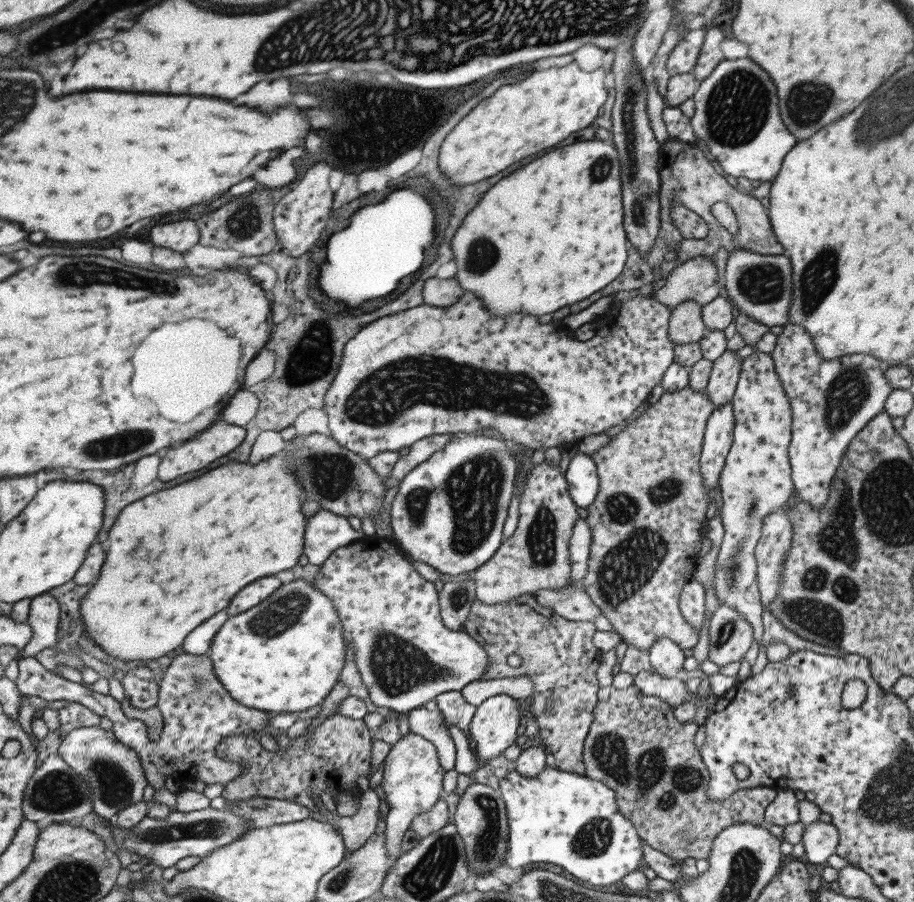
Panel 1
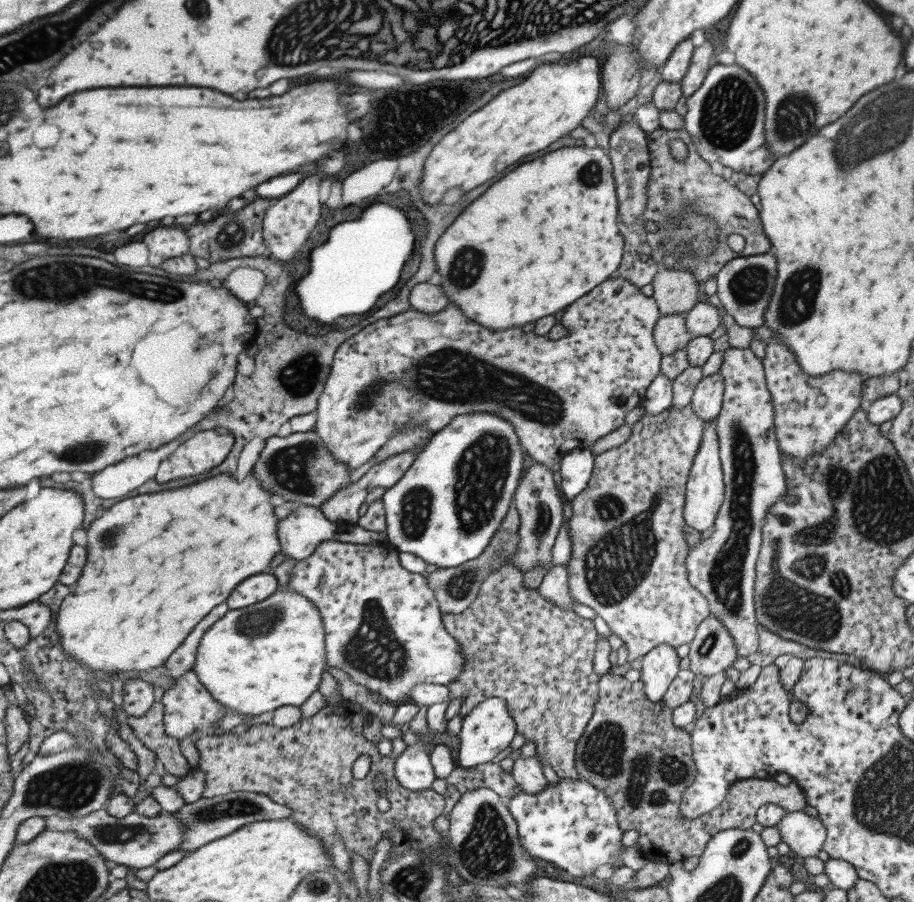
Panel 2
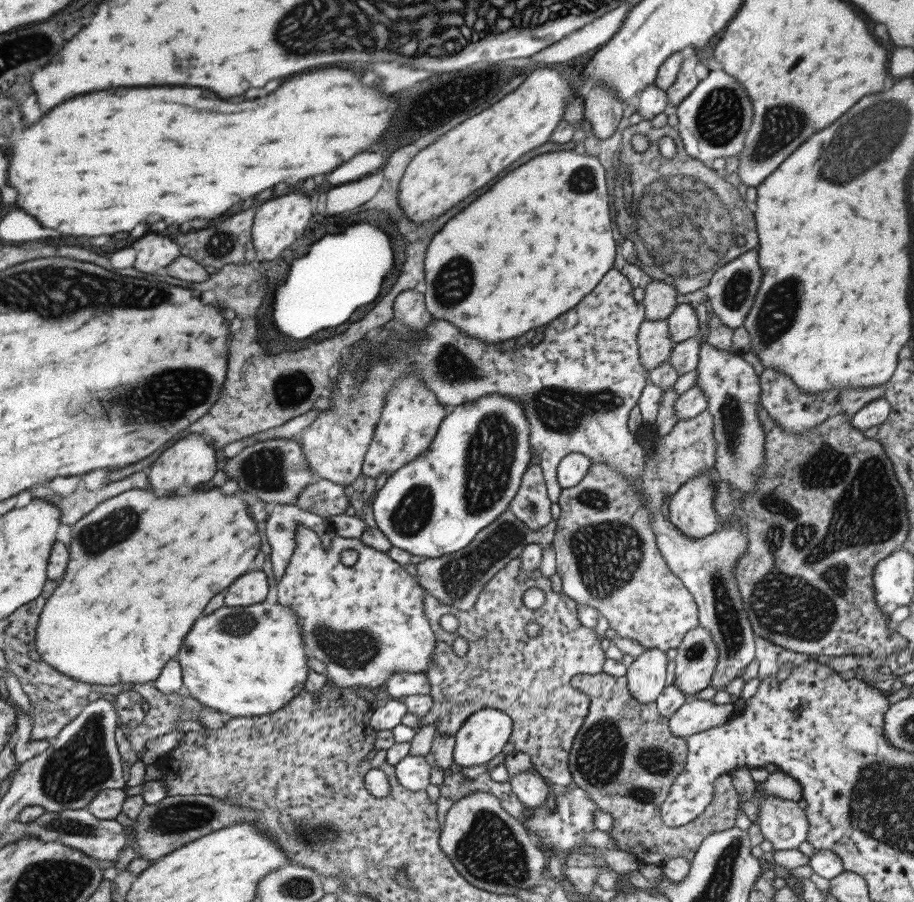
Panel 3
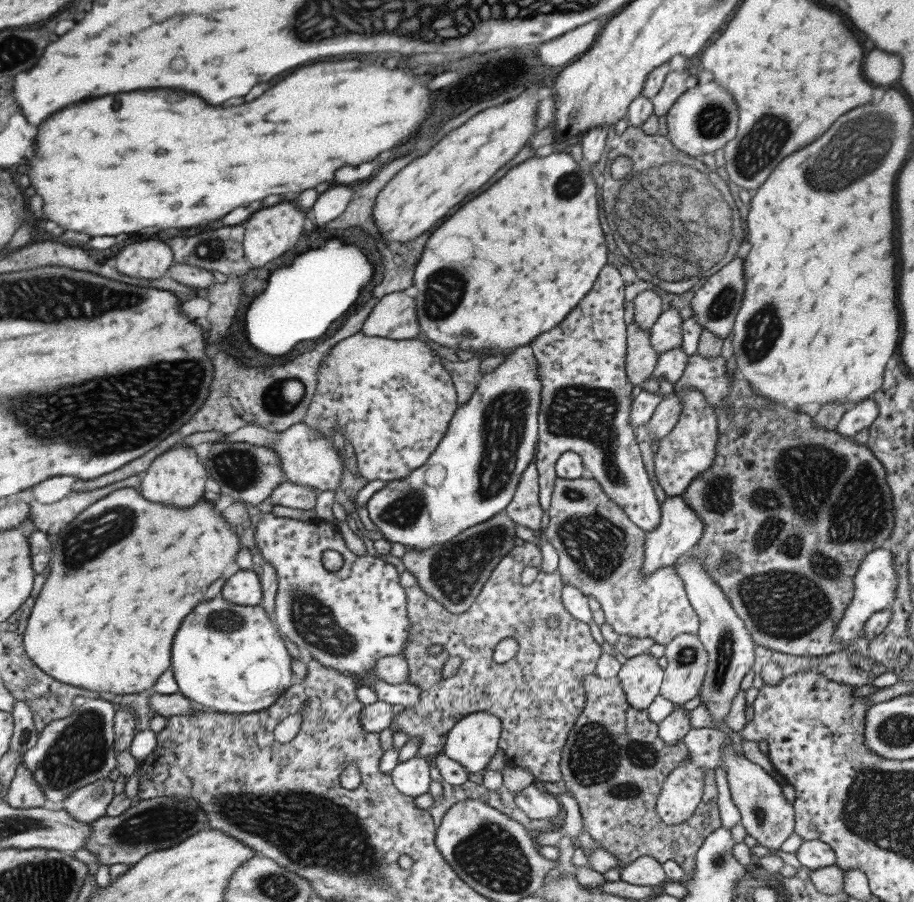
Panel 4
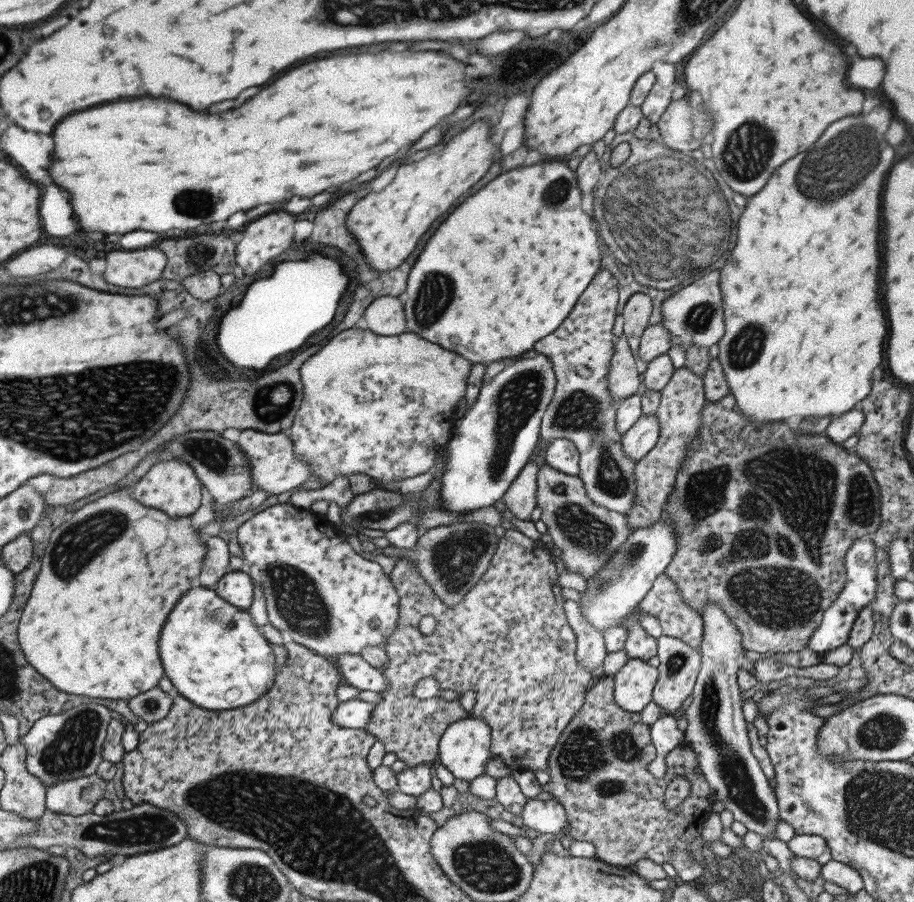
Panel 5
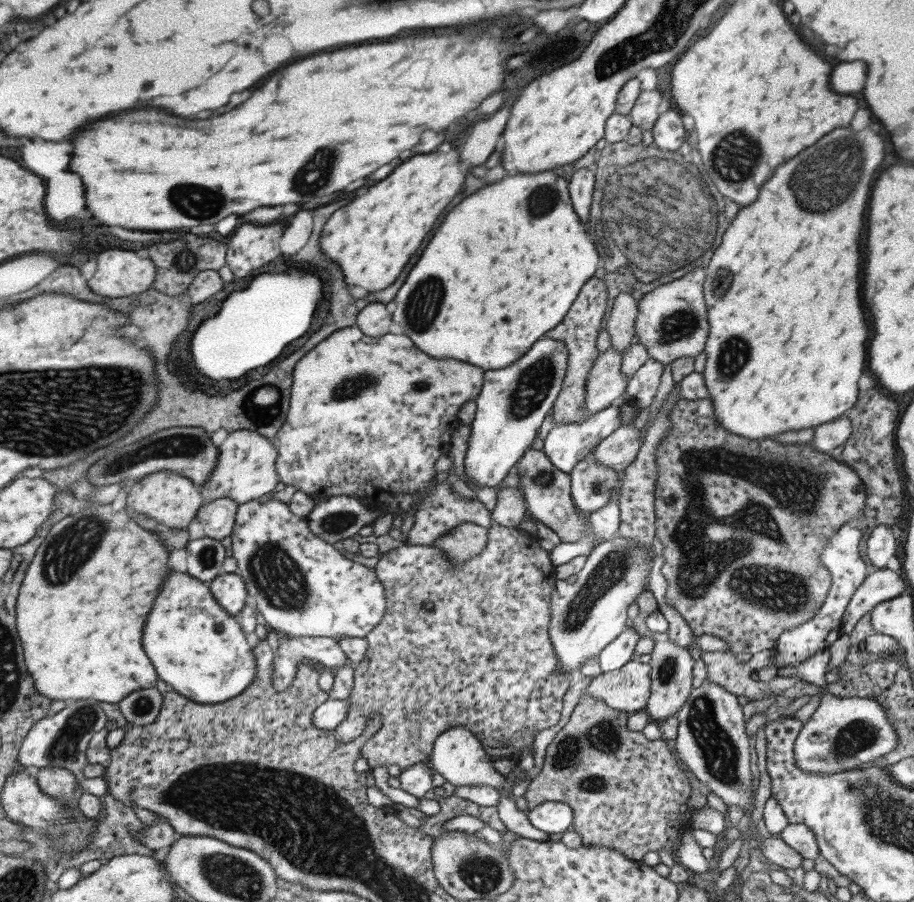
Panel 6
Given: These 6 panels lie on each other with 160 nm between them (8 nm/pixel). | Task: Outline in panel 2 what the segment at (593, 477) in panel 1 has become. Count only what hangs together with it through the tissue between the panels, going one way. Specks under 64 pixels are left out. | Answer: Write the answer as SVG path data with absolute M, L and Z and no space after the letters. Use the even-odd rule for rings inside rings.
M573 449L565 453L558 463L558 471L561 477L560 491L571 500L578 495L588 483L594 456L589 449Z

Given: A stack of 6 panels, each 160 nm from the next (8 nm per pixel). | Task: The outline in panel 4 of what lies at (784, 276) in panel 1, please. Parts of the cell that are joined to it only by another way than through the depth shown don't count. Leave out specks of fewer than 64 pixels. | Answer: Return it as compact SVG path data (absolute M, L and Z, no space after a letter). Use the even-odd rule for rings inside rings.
M735 257L727 264L724 264L721 269L718 269L713 275L703 281L703 286L693 294L689 309L693 320L701 326L701 329L713 333L719 339L725 339L732 333L732 324L736 317L737 310L741 306L741 298L743 298L743 272L741 272L743 264L741 258Z

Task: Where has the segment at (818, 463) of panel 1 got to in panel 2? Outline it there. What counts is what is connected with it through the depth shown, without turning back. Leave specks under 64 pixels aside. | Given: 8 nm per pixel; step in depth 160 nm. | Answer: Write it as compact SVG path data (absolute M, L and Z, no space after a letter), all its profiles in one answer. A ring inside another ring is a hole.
M777 339L768 340L762 358L765 386L773 407L773 424L781 454L795 459L802 467L809 455L824 451L836 437L846 420L861 409L861 383L864 376L856 372L832 370L821 376L805 374L796 363L794 354Z

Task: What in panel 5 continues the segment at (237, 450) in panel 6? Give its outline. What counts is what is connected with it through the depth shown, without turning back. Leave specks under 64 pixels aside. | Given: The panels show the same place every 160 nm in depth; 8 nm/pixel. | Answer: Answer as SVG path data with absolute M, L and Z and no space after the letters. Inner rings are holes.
M240 429L236 445L246 456L253 490L262 490L271 495L281 494L285 490L293 492L299 485L312 478L310 466L304 460L298 460L294 457L292 442L286 433L266 433Z

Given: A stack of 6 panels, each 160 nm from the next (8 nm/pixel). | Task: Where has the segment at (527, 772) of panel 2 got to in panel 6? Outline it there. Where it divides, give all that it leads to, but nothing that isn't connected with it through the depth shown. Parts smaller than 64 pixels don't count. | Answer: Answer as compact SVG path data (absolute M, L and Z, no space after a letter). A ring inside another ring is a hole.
M545 802L526 813L527 822L547 835L559 834L572 824L570 806L561 802Z

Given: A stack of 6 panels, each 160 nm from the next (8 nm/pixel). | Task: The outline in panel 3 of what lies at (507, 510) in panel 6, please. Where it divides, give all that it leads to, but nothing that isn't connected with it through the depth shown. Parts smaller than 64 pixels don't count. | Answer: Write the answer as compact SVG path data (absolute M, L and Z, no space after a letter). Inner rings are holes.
M531 465L522 474L519 488L508 504L508 511L528 529L537 530L551 521L544 478L539 466Z

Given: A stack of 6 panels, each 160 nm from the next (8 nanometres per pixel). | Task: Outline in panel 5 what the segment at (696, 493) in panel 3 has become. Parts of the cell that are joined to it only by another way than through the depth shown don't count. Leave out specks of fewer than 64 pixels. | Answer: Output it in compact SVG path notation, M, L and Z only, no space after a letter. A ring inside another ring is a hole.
M657 521L649 527L633 530L627 542L613 552L602 569L586 580L584 593L579 595L578 611L597 632L618 626L628 618L652 587L655 577L664 572L677 546L674 528L668 521Z

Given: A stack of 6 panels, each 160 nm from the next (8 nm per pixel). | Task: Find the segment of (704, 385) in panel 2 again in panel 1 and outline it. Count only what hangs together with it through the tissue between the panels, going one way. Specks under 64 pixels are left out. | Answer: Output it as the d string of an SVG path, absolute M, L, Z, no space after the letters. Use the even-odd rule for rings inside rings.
M725 349L725 352L712 362L704 393L714 408L732 400L741 366L741 358L733 355L732 351Z

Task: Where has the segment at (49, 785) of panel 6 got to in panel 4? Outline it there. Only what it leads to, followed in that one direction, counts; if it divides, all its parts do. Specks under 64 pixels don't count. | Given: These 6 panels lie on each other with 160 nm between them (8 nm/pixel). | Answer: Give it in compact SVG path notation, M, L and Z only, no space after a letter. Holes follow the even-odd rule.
M101 778L93 784L69 792L57 807L75 821L89 824L105 816L107 804L113 795L112 781L109 778Z

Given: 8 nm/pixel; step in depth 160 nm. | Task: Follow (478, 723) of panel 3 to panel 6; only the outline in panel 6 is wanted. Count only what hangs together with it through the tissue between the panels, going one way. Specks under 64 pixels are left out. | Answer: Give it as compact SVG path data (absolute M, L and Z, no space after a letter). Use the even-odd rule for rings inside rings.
M455 726L444 730L433 741L429 756L429 768L437 773L454 787L475 785L488 785L495 789L503 789L510 793L511 781L506 780L505 773L497 773L493 767L493 758L489 757L482 744L475 738L475 735L464 726Z

